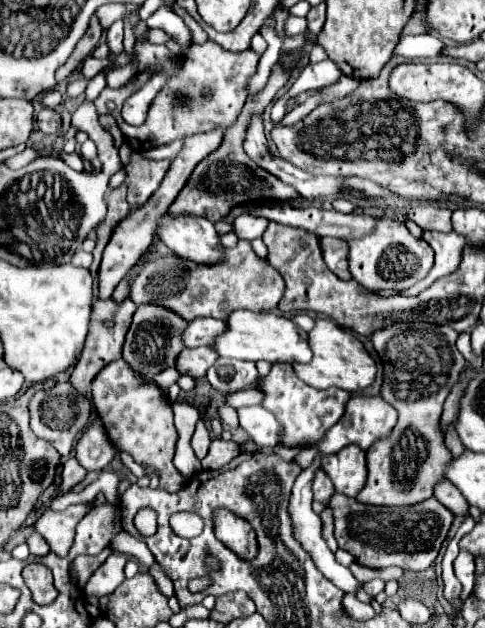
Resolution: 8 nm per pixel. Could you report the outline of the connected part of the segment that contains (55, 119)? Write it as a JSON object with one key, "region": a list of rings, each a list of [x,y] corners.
{"region":[[[42,107],[36,115],[36,127],[42,131],[42,133],[60,133],[62,129],[62,117],[56,109],[50,109],[50,107]]]}

